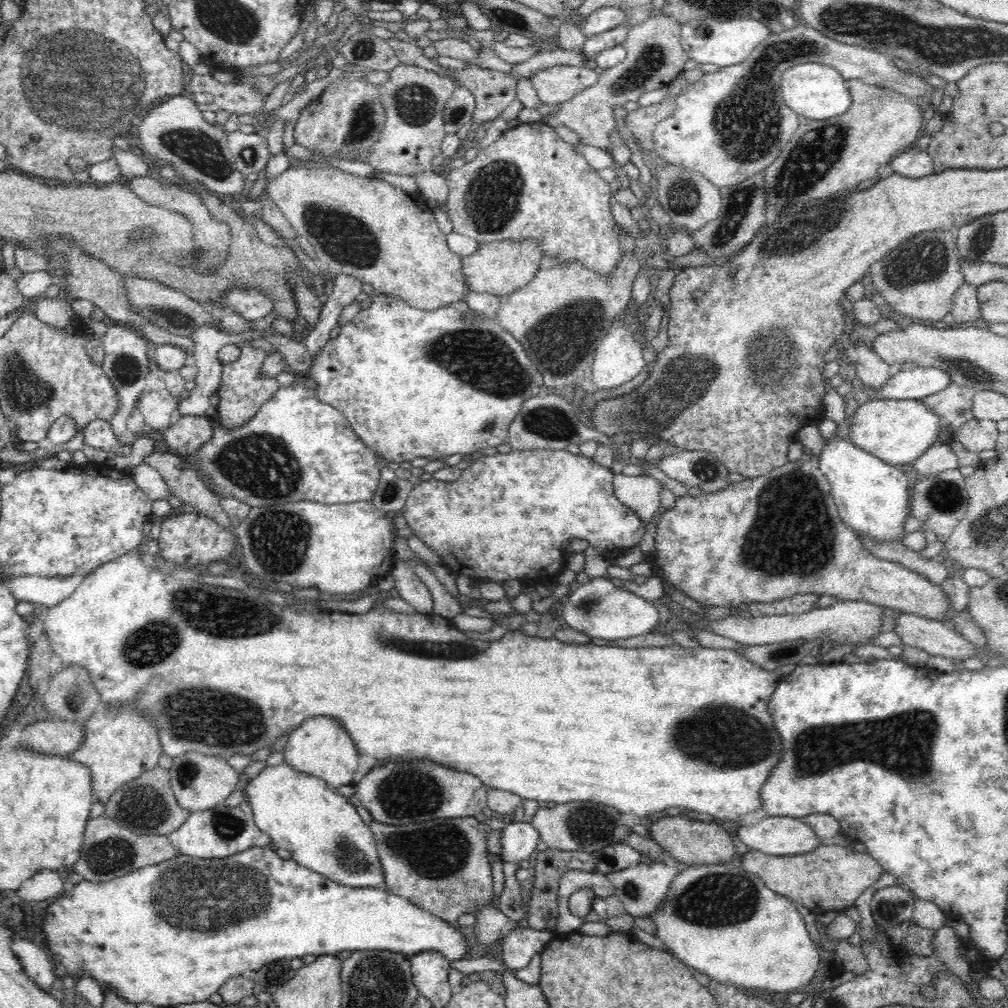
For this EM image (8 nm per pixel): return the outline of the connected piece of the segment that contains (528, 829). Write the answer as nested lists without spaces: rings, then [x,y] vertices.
[[[509,822],[502,831],[500,842],[502,862],[520,863],[528,859],[530,854],[538,848],[540,832],[532,826],[532,823]]]

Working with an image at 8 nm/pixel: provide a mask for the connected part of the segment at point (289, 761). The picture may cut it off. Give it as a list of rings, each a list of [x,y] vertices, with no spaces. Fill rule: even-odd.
[[[318,716],[318,718],[306,720],[300,724],[294,732],[289,734],[283,753],[286,765],[308,776],[320,778],[332,787],[352,784],[352,778],[358,770],[360,758],[356,746],[354,746],[348,733],[344,732],[344,728],[340,728],[336,724],[336,720],[326,718],[326,716]]]

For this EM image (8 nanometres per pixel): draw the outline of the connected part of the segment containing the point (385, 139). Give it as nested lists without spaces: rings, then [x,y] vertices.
[[[397,65],[389,72],[390,79],[378,85],[378,93],[386,111],[384,130],[380,141],[366,156],[340,158],[370,164],[389,178],[393,175],[412,175],[432,170],[432,158],[441,154],[441,145],[447,136],[443,110],[454,94],[455,83],[449,77],[416,67]]]

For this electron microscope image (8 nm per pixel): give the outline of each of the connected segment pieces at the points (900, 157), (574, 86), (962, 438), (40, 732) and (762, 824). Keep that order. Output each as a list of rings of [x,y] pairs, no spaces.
[[[913,146],[896,155],[889,164],[896,174],[908,178],[924,178],[924,176],[935,173],[934,163],[928,154],[928,150],[920,152]]]
[[[554,66],[541,69],[531,79],[541,104],[563,103],[585,88],[596,85],[599,75],[594,70],[576,66]]]
[[[976,417],[960,426],[954,438],[972,452],[984,452],[996,448],[999,435],[997,422],[993,420],[978,420]]]
[[[67,720],[42,721],[29,725],[22,732],[16,746],[52,756],[67,756],[83,741],[83,722]]]
[[[788,816],[764,817],[752,826],[740,825],[738,838],[750,850],[774,856],[796,856],[816,850],[829,841],[820,839],[816,831],[801,819]]]

